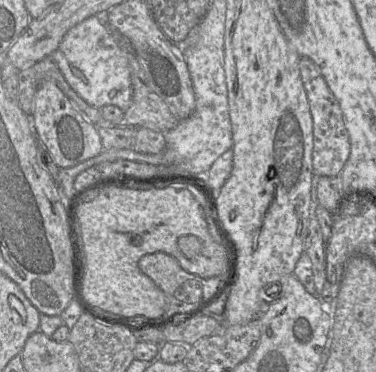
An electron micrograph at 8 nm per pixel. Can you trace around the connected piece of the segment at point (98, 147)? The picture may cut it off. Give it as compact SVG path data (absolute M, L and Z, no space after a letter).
M45 80L38 88L33 105L32 113L35 121L38 136L51 155L54 163L59 168L70 168L83 161L86 161L98 155L103 150L98 128L87 121L73 106L68 97L60 90L56 83L52 80Z

